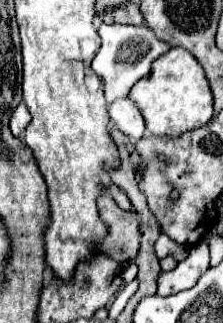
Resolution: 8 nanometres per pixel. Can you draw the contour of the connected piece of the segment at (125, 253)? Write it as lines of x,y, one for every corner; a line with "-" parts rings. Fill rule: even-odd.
101,195
99,201
101,219
109,225
109,235
101,241
101,253
111,259
121,259
121,263
135,261
139,251
139,217
135,211
127,213
117,207
109,195

